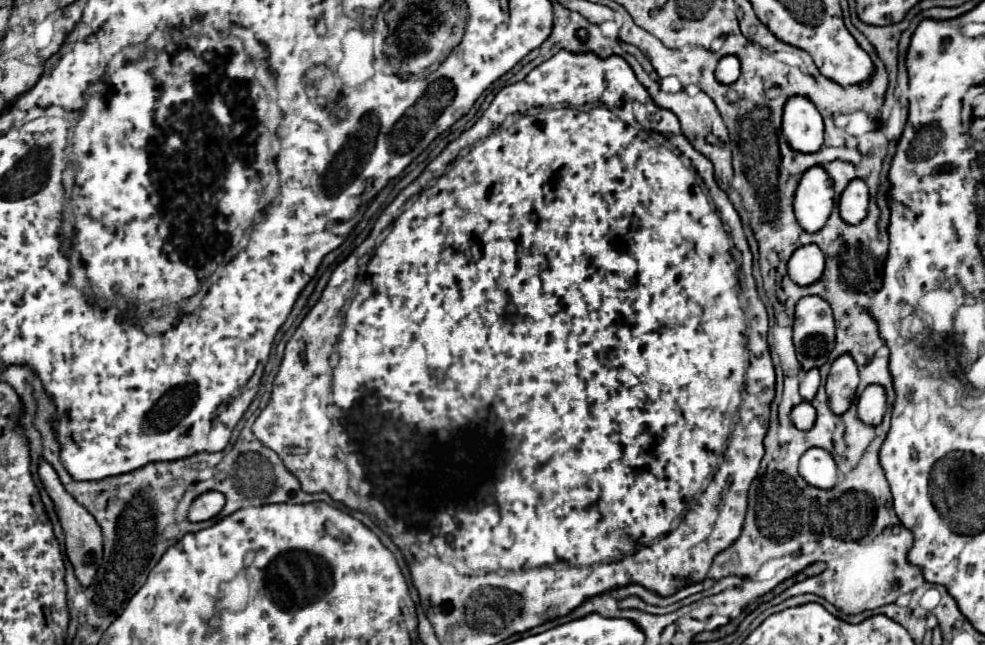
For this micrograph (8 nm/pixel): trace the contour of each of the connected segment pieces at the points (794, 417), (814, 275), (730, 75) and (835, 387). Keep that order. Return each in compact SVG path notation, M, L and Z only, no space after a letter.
M801 402L799 406L793 408L791 412L791 422L799 430L809 430L815 424L815 408L809 402Z
M815 244L801 246L793 252L789 260L789 276L797 286L809 286L811 282L817 282L823 274L825 256Z
M725 56L719 60L717 70L715 70L715 78L723 84L733 84L739 78L739 60L735 56Z
M849 354L839 356L833 362L831 372L827 376L827 396L835 416L841 416L849 410L857 396L857 386L859 386L857 364Z

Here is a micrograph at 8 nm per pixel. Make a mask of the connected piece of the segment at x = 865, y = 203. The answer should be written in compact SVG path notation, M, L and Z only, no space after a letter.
M853 180L839 200L841 218L847 224L859 224L863 222L863 218L867 218L867 208L869 208L869 188L863 180Z

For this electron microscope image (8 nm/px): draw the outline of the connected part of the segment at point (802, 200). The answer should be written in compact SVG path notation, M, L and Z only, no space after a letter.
M819 166L809 168L801 178L793 200L799 226L805 232L819 232L831 216L833 204L835 192L829 174Z

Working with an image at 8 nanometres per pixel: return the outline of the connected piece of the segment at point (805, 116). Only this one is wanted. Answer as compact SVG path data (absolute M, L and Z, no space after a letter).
M793 96L785 104L783 134L797 152L811 154L823 146L823 118L815 104L803 96Z

